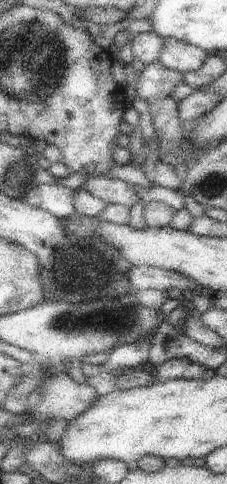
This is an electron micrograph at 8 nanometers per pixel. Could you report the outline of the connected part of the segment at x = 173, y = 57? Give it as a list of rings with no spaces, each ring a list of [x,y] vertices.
[[[167,38],[160,53],[159,62],[163,67],[183,74],[199,70],[203,62],[207,60],[208,54],[205,50]]]

